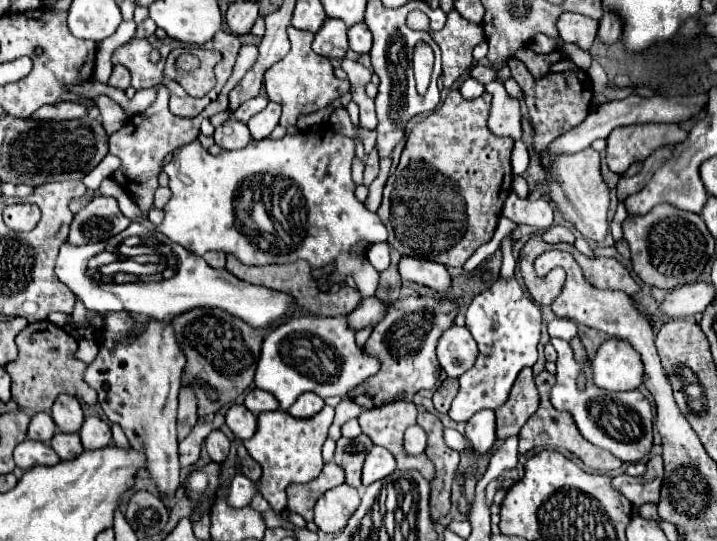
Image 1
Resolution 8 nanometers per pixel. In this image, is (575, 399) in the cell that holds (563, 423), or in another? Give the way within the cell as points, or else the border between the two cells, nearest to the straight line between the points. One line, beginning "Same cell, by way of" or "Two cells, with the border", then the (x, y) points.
Two cells, with the border (555, 381), (555, 385), (549, 392), (549, 402), (555, 407), (555, 410), (571, 414), (577, 430), (586, 439)

